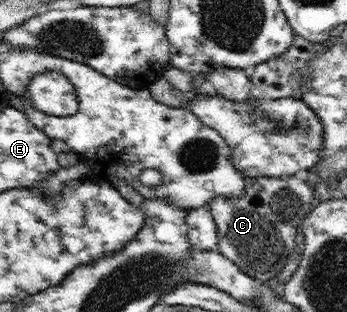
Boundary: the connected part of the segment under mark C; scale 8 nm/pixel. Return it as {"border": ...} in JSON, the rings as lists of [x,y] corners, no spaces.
{"border":[[[303,174],[287,177],[259,177],[248,178],[245,188],[236,197],[216,196],[209,203],[212,218],[218,228],[219,252],[237,264],[242,273],[260,282],[268,281],[280,273],[286,259],[292,254],[296,245],[294,242],[298,226],[314,209],[313,189],[308,185]]]}

